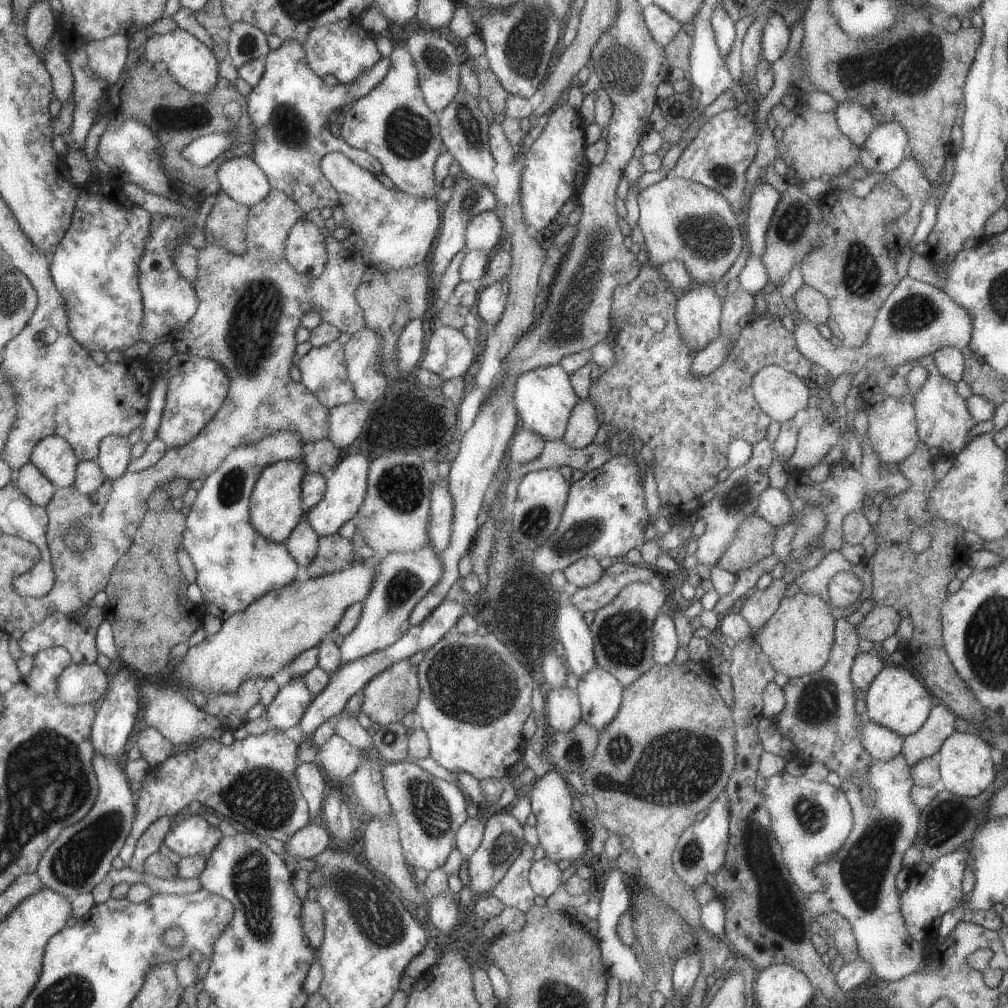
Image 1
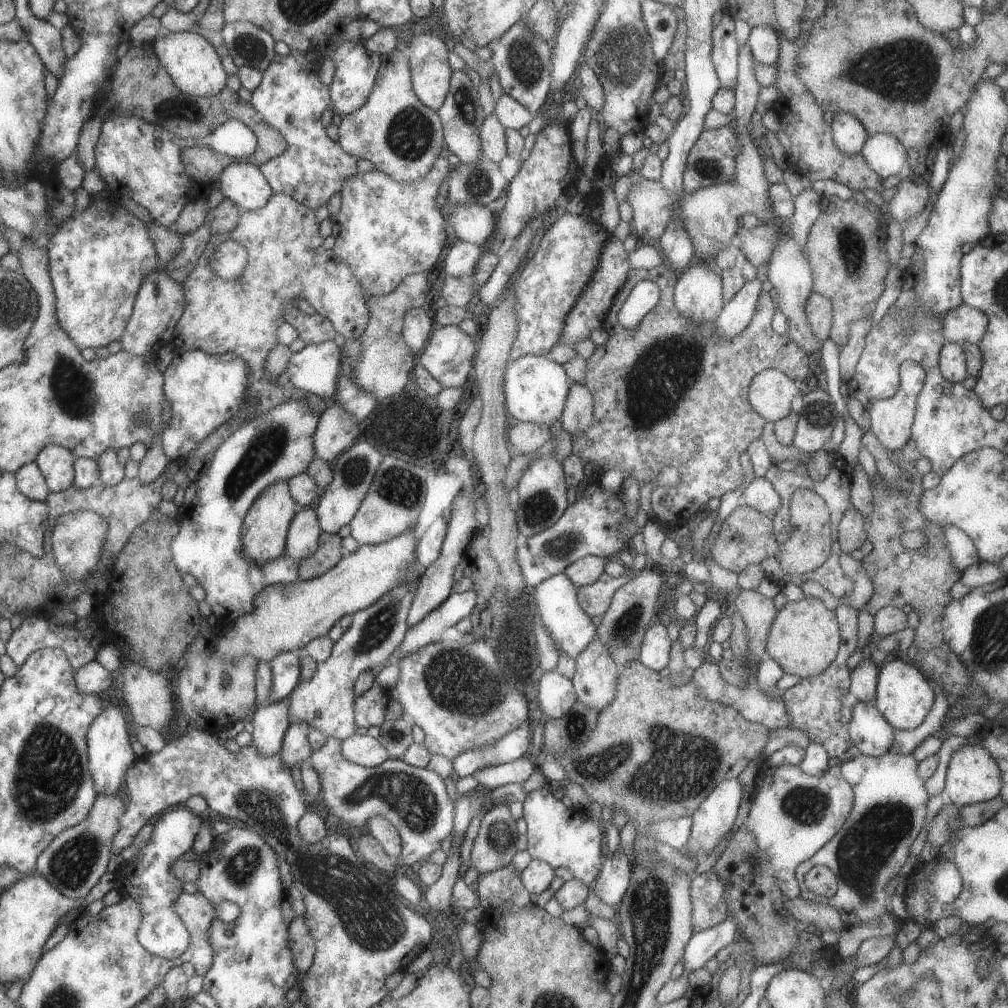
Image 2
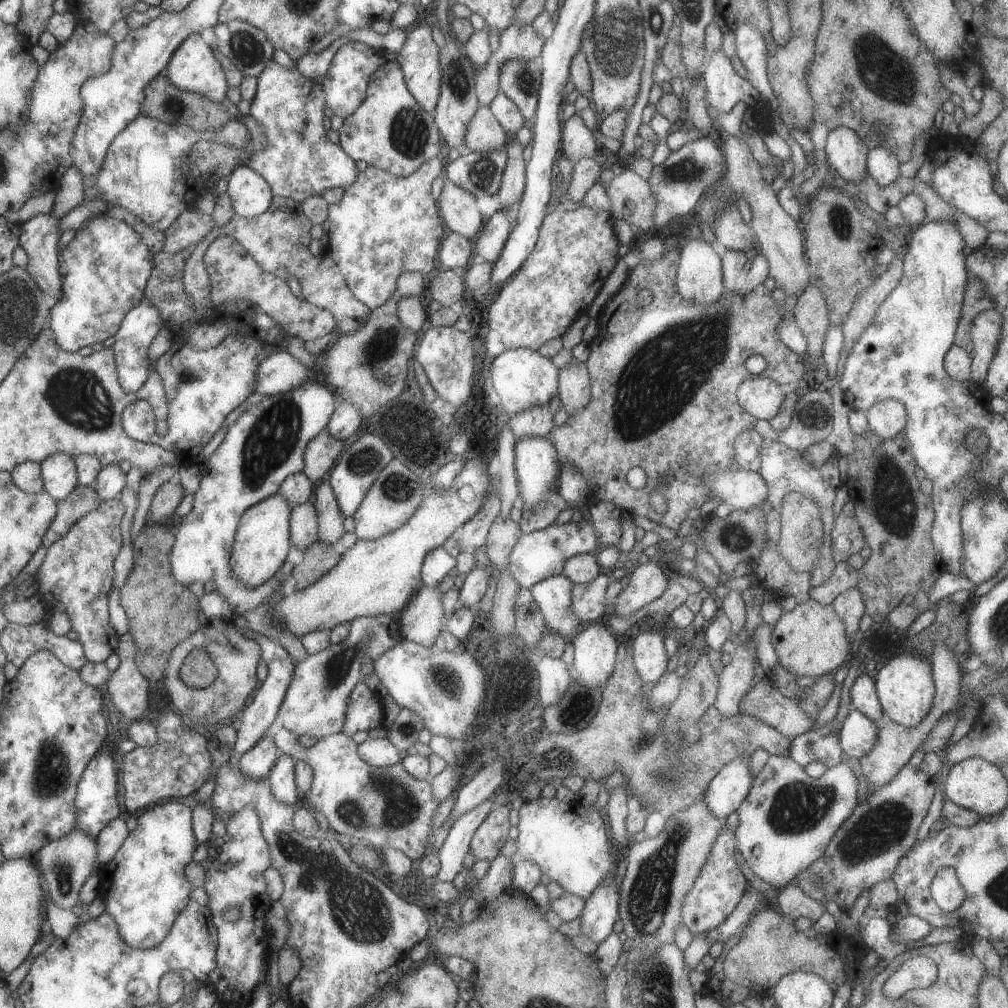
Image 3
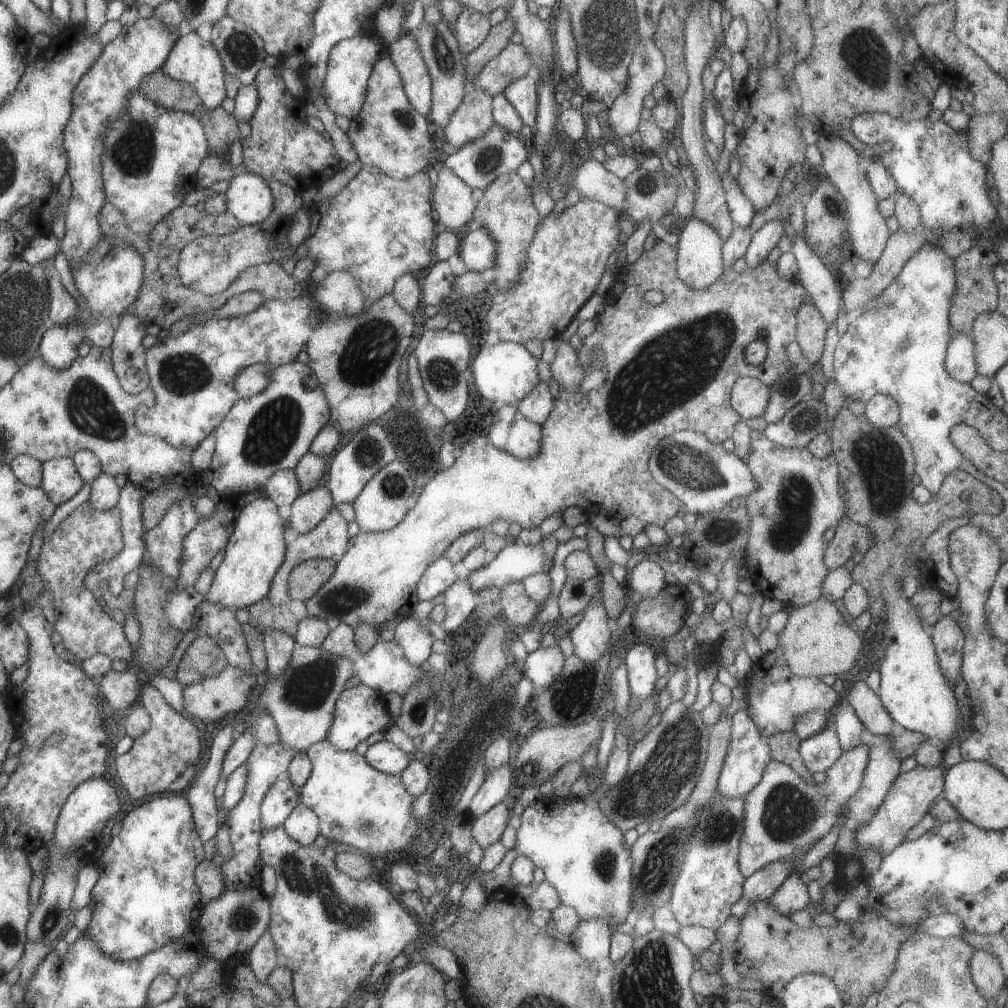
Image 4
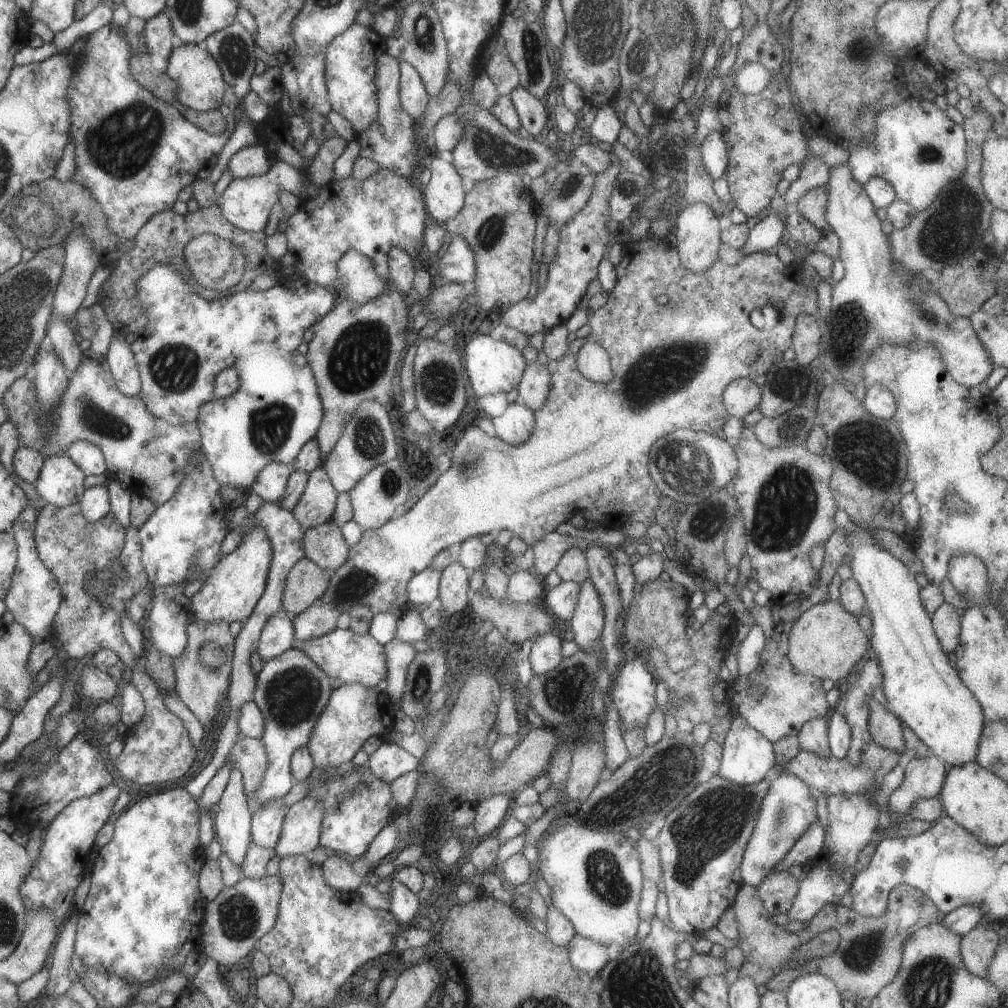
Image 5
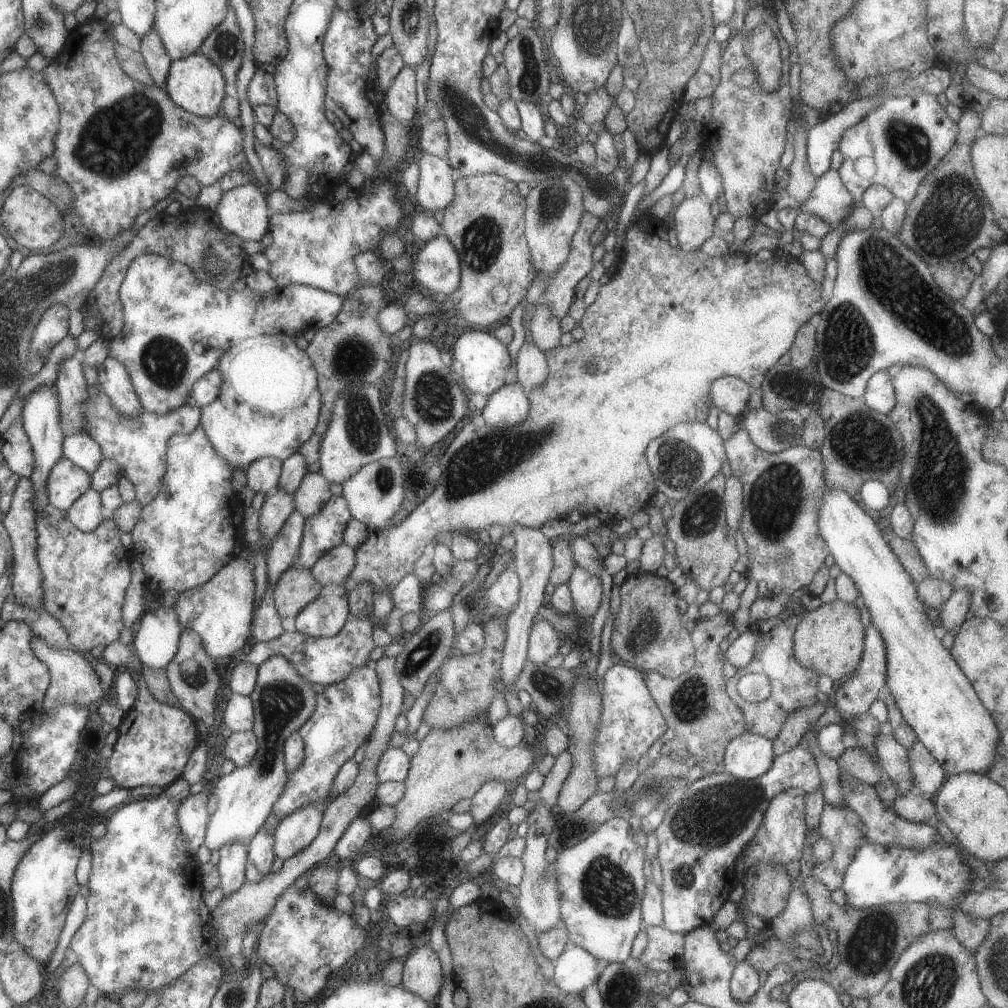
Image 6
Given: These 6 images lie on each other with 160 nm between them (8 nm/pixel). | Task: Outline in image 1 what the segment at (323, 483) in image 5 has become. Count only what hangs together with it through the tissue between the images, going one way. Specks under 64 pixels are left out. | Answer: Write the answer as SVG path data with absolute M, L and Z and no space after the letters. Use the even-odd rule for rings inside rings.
M303 517L283 543L293 560L305 568L316 555L318 538L315 531Z

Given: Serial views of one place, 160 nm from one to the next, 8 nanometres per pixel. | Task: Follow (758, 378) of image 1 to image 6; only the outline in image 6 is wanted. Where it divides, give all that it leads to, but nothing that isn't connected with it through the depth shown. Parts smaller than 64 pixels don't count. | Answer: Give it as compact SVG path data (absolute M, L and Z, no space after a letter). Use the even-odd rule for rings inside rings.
M721 376L711 382L709 398L718 411L738 418L747 410L749 388L743 380L733 376Z

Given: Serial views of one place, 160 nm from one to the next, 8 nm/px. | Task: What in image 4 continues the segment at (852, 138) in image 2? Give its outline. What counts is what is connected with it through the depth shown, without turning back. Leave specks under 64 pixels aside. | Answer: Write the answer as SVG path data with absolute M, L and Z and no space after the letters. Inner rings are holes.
M819 134L815 145L819 149L820 168L823 168L822 171L829 178L830 184L835 185L846 204L844 209L849 237L849 256L853 258L853 261L865 259L875 262L884 249L891 231L885 225L885 218L877 211L879 199L873 194L866 177L867 162L848 142L837 135Z

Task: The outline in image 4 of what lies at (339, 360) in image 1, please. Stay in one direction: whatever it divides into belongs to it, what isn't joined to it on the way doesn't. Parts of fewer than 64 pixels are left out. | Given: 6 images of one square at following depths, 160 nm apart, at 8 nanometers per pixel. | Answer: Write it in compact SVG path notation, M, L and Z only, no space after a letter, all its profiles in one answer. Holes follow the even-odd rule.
M255 363L236 374L233 386L239 399L248 399L264 392L270 380L270 366L268 363Z

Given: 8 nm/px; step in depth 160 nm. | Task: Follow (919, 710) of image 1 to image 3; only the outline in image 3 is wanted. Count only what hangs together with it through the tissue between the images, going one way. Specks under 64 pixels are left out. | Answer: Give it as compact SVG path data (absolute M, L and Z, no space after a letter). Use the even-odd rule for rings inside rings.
M913 654L898 655L878 671L874 679L876 695L882 711L891 721L904 727L914 727L923 720L931 708L935 692L931 671L929 660Z

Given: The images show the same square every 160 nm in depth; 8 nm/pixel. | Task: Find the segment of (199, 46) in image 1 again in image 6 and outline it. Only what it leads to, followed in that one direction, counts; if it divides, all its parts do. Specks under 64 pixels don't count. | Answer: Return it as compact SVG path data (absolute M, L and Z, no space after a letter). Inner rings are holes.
M199 52L188 55L170 63L165 81L160 85L170 99L179 106L179 109L196 115L197 117L212 118L217 115L224 98L224 79L217 66L214 66Z

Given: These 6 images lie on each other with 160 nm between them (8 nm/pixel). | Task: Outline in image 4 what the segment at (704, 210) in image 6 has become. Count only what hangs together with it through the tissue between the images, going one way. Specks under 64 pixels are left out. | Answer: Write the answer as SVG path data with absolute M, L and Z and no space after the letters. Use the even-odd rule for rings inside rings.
M691 217L679 228L676 251L676 277L685 286L703 290L711 286L723 272L721 245L722 238L707 223Z

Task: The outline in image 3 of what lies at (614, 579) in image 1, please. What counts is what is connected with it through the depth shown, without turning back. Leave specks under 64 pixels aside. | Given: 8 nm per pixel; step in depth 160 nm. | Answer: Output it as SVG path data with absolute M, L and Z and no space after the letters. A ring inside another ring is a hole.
M601 571L591 582L574 583L571 593L571 610L583 624L598 621L610 611L610 602L605 599L605 589L613 580L609 572Z

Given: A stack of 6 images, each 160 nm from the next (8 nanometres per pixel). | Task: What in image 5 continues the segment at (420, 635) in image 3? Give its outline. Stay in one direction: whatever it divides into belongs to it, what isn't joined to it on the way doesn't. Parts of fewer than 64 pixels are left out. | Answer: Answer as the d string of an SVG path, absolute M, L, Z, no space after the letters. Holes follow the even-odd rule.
M392 639L383 646L385 654L385 680L382 689L392 705L400 705L405 683L405 672L409 662L418 654L411 643Z

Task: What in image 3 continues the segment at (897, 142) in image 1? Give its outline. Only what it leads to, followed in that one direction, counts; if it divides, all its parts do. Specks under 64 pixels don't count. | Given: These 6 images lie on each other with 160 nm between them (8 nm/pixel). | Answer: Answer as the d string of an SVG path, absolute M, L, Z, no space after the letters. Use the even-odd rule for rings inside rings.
M876 146L866 152L866 172L878 182L879 186L885 186L896 179L899 167L897 157L887 146Z

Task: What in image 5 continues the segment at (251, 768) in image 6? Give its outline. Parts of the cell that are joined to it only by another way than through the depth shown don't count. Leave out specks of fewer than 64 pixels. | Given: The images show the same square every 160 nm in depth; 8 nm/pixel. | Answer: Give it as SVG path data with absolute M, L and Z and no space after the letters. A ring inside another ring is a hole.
M297 648L285 650L275 658L264 660L261 671L256 676L252 702L263 714L263 734L259 740L265 748L267 768L263 770L259 788L255 788L255 792L246 798L251 811L263 802L282 798L294 786L295 781L290 772L291 754L293 750L305 746L309 740L319 714L327 705L331 690L329 678Z

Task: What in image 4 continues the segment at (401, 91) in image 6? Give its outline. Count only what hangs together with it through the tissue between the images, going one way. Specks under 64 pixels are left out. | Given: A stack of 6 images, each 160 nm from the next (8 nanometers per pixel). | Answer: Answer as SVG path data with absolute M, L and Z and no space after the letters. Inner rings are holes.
M404 31L399 39L385 46L387 56L399 73L405 96L424 117L430 114L431 79L423 62L416 38Z

